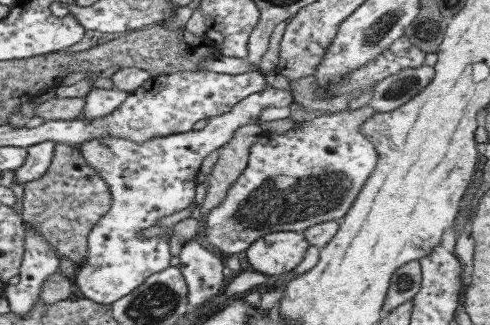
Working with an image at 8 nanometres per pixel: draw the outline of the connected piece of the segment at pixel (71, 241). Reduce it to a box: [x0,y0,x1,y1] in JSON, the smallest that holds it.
[22,143,113,268]

